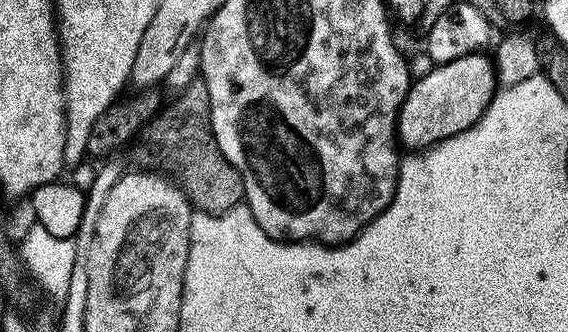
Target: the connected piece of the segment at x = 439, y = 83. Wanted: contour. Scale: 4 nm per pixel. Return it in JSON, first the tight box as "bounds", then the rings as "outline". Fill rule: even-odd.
{"bounds":[397,51,498,150],"outline":[[[480,51],[469,52],[466,56],[455,58],[445,64],[432,65],[426,76],[421,76],[412,81],[409,92],[405,96],[399,114],[397,115],[397,138],[402,145],[406,144],[409,150],[424,150],[433,145],[467,130],[477,119],[485,113],[487,106],[493,101],[494,92],[498,91],[497,75],[494,72],[494,61],[483,56]]]}

